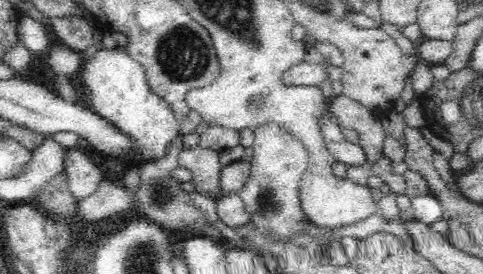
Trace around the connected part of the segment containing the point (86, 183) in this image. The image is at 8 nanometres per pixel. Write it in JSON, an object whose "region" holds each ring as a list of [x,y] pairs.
{"region":[[[68,149],[64,161],[66,161],[68,191],[78,201],[94,195],[106,181],[104,171],[98,167],[98,163],[92,161],[88,149]]]}

